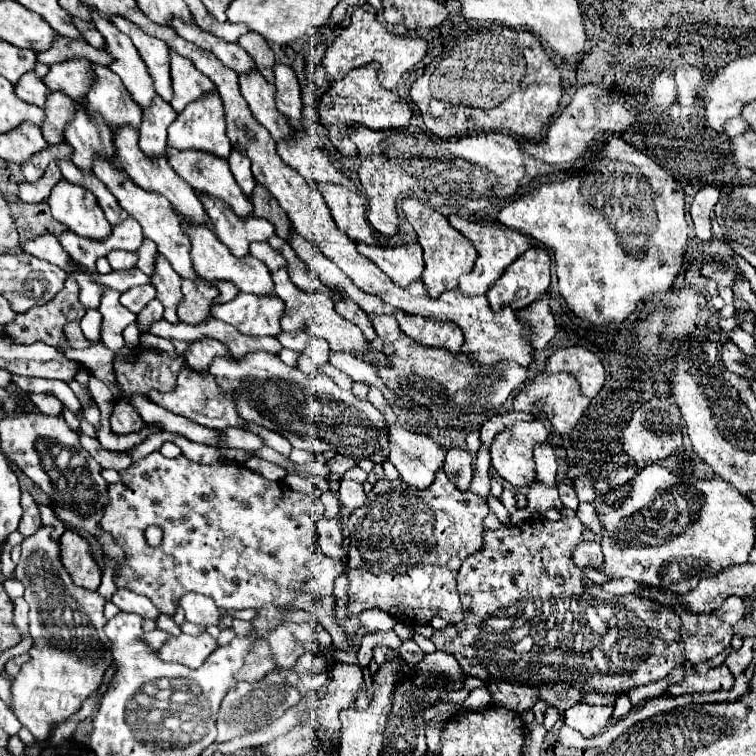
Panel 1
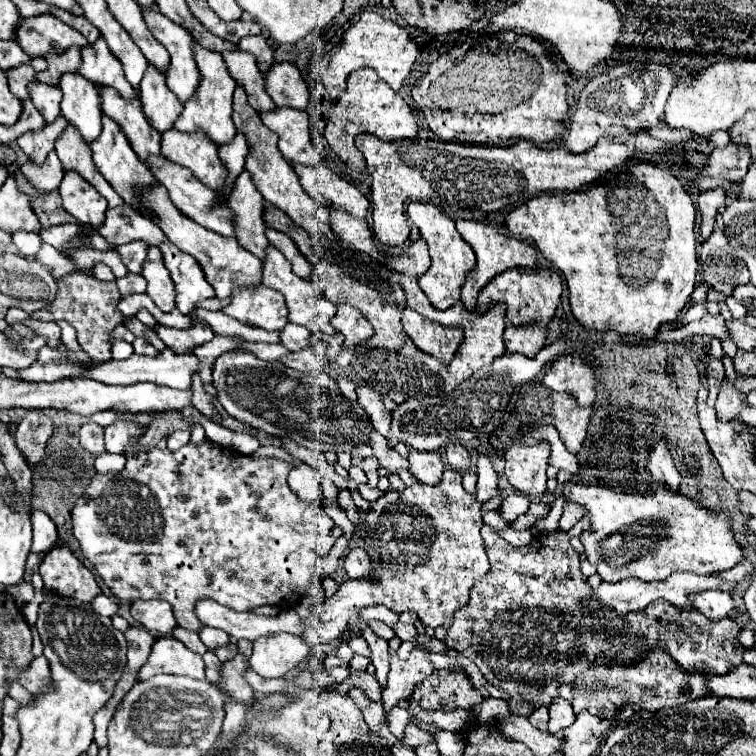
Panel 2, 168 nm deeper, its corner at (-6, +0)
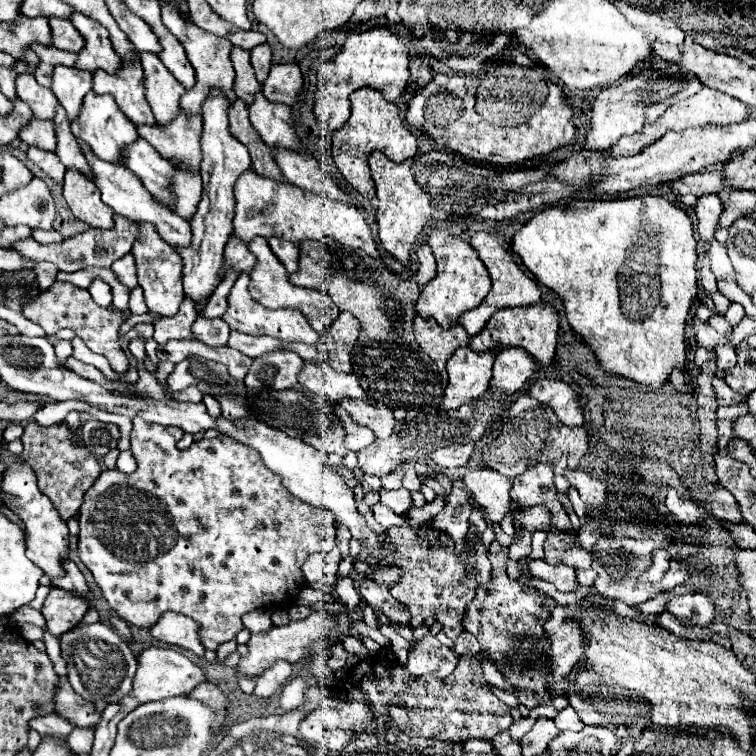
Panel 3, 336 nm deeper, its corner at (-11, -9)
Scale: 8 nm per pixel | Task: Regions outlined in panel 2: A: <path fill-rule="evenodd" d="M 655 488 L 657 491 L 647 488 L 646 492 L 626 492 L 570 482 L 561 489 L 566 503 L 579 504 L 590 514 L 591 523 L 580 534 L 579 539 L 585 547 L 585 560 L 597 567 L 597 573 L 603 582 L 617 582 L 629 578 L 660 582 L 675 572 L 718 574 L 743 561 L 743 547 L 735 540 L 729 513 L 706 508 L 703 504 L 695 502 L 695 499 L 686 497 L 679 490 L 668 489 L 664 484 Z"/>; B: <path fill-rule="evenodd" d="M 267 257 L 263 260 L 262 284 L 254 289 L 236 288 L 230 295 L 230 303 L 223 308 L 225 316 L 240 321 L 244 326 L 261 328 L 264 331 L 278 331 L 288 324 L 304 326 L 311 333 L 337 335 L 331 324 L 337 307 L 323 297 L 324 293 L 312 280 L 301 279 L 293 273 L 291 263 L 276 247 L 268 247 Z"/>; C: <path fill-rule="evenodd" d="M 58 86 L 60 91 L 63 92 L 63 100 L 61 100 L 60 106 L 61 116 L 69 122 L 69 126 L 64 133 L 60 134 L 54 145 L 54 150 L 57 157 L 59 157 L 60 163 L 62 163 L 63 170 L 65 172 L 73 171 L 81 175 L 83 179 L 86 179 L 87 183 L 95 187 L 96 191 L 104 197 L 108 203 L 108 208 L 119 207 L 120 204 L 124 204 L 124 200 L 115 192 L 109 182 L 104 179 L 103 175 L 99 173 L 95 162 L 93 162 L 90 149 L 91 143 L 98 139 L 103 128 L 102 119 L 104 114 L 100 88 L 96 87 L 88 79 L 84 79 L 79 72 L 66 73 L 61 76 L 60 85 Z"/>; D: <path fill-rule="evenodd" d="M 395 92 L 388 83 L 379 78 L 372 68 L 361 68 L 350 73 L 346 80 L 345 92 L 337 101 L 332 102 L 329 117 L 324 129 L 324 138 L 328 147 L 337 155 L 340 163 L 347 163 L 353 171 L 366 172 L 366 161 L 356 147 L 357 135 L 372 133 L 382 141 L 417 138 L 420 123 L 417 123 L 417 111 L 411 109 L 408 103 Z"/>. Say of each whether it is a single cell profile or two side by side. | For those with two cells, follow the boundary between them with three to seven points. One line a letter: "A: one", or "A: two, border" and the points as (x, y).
A: one
B: two, border (261, 284), (276, 289), (282, 295), (287, 309), (288, 322)
C: two, border (69, 126), (71, 125), (89, 146)
D: one

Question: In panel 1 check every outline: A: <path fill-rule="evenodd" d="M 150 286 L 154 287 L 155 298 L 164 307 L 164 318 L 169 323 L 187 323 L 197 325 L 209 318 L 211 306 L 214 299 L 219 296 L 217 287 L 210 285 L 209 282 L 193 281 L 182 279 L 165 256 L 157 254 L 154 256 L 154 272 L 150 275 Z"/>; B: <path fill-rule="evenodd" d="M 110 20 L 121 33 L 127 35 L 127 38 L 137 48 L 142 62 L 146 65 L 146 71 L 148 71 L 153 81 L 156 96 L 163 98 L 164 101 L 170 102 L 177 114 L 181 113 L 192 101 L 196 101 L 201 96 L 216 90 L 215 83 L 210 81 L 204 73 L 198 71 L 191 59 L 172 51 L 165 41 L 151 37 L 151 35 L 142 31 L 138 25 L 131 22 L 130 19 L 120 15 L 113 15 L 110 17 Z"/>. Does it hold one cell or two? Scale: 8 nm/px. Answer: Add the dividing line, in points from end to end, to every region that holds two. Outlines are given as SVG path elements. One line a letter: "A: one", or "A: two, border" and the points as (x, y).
A: two, border (181, 278), (181, 300), (176, 306), (176, 314), (180, 321)
B: two, border (169, 48), (169, 73), (172, 89), (170, 101)

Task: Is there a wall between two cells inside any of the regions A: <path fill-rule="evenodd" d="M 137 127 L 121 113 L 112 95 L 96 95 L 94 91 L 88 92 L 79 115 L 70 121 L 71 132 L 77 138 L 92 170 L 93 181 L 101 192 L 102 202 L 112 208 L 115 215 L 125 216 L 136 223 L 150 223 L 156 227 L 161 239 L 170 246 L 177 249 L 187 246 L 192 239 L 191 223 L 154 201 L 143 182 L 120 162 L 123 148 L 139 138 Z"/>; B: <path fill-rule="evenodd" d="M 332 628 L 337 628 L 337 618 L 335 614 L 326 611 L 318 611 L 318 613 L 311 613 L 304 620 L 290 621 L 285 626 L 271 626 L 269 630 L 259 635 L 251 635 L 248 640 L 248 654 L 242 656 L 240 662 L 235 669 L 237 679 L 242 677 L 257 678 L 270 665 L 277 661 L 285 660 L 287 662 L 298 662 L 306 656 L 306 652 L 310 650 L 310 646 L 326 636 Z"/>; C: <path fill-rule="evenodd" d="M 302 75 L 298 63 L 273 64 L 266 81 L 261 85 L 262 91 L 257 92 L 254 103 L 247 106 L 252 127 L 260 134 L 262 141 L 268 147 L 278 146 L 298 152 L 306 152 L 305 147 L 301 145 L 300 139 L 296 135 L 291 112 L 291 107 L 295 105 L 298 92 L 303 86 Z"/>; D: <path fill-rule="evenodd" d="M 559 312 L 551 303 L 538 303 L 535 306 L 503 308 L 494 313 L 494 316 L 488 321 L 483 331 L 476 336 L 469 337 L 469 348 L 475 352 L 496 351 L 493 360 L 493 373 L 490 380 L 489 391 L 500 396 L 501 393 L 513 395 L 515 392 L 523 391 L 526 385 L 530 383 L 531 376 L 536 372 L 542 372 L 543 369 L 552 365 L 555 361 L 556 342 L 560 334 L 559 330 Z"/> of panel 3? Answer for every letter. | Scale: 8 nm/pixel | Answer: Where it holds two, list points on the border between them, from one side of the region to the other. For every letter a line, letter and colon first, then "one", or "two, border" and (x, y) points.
A: two, border (77, 139), (101, 159), (113, 162), (119, 161)
B: one
C: two, border (262, 91), (272, 102), (284, 103), (290, 107)
D: two, border (496, 351), (504, 347), (521, 347), (542, 369)

